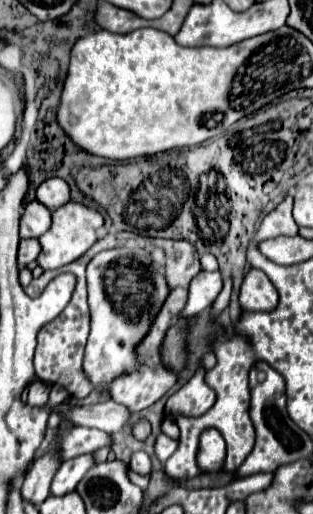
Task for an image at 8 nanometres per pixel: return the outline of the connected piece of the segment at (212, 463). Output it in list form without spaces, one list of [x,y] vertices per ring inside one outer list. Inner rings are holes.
[[[205,430],[202,433],[202,442],[199,442],[198,464],[210,474],[210,472],[218,472],[218,468],[224,462],[224,454],[226,454],[226,446],[222,436],[216,430]]]

